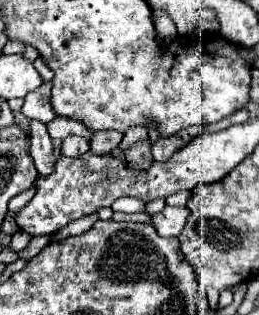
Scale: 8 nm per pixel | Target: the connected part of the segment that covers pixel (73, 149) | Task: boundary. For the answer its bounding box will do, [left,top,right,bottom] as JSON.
[61,136,89,158]

